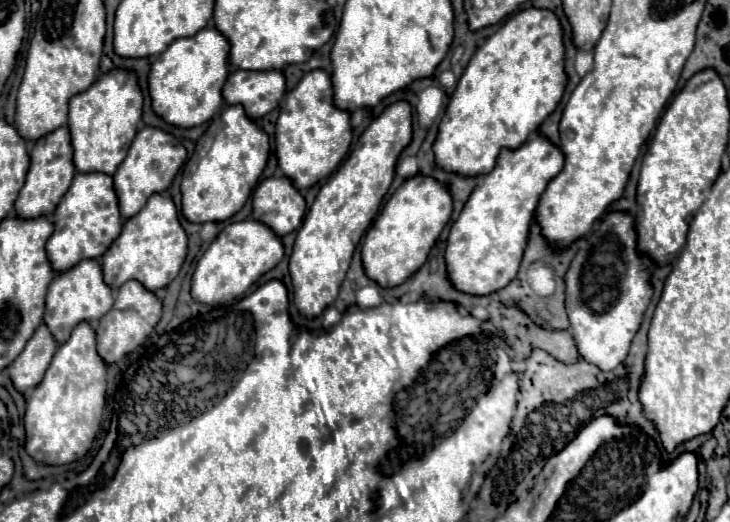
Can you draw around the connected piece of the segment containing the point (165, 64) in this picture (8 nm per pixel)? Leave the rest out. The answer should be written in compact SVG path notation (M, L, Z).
M214 26L202 28L192 38L180 38L170 44L166 52L156 56L152 62L148 90L152 98L152 108L168 124L180 128L200 126L212 120L224 108L222 86L228 78L230 42Z

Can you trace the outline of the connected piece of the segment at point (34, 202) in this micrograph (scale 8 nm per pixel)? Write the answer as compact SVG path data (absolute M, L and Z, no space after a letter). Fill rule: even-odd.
M60 126L36 142L36 146L30 152L30 170L26 176L26 184L20 190L20 196L14 204L16 214L20 214L22 218L36 218L40 214L50 216L56 210L60 198L68 190L68 186L74 178L74 172L76 172L72 156L74 156L74 150L72 150L68 126Z

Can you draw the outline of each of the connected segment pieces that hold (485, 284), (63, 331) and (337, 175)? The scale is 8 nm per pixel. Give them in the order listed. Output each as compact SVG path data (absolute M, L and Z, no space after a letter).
M536 134L528 142L524 142L520 148L510 150L504 148L496 160L496 166L492 172L478 176L478 186L470 194L466 206L460 212L460 218L452 224L450 236L448 236L448 248L446 248L446 266L448 266L448 278L452 278L452 284L460 292L468 294L492 294L504 288L518 272L522 254L528 246L528 234L530 234L530 222L534 218L534 212L538 208L540 196L548 182L564 168L564 152L552 144L546 136Z
M94 258L80 260L76 266L68 268L66 272L58 272L56 278L50 282L44 322L48 324L56 342L64 342L78 322L100 320L112 308L112 302L114 302L112 288L102 278L100 262Z
M406 100L390 104L360 136L356 148L342 166L320 188L310 206L290 256L290 276L294 284L294 306L308 318L314 318L328 308L340 290L340 284L350 266L352 254L376 218L382 198L386 196L402 150L412 142L412 108Z

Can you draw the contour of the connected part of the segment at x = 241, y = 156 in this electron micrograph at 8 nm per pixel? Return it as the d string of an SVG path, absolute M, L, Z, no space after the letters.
M240 104L226 106L218 118L212 120L207 131L196 143L194 153L182 168L181 195L182 212L190 222L222 222L234 216L248 200L252 190L256 188L270 154L270 138L268 134L256 126L256 122L244 112Z

